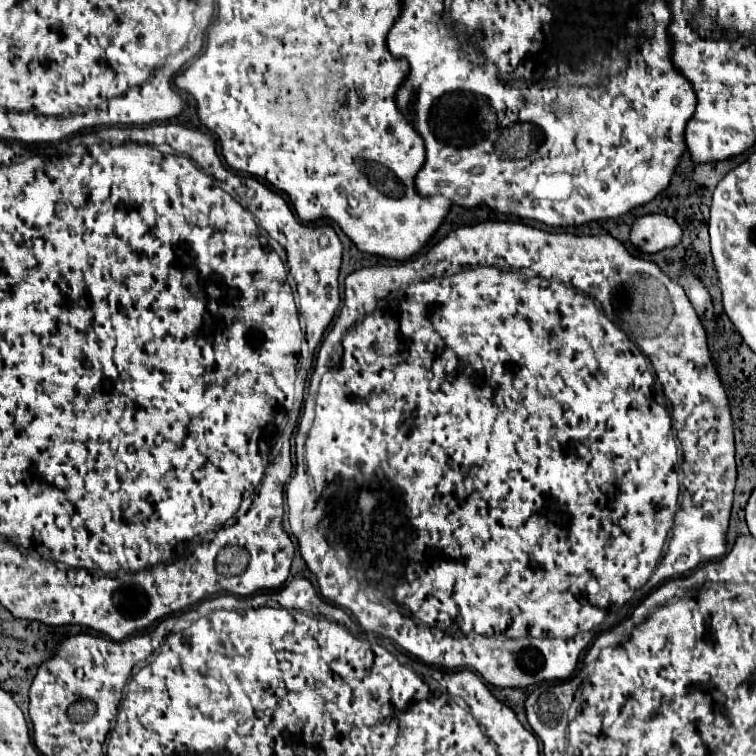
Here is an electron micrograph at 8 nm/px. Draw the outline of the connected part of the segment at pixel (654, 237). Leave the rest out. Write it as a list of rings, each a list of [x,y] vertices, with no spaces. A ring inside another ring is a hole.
[[[644,215],[630,227],[630,243],[640,253],[658,253],[666,247],[674,247],[682,237],[682,229],[672,217]]]

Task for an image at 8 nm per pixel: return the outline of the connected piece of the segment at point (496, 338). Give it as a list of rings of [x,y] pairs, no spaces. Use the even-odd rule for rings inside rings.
[[[486,221],[486,223],[480,223],[480,225],[474,225],[474,227],[460,227],[460,229],[456,229],[456,231],[452,231],[452,233],[448,233],[448,235],[446,235],[446,237],[444,237],[444,239],[442,239],[442,241],[438,241],[438,243],[436,243],[436,245],[434,245],[434,247],[430,247],[430,251],[428,251],[428,253],[426,253],[426,255],[418,255],[418,257],[416,257],[416,259],[412,259],[412,261],[406,261],[406,263],[398,263],[398,265],[378,265],[378,267],[364,267],[364,269],[360,269],[360,271],[354,271],[354,273],[350,273],[350,275],[348,275],[348,277],[346,277],[346,281],[344,281],[344,303],[342,303],[342,309],[340,309],[340,315],[338,315],[338,319],[336,319],[336,321],[334,321],[334,327],[332,327],[332,331],[330,331],[330,333],[328,333],[328,335],[326,335],[326,339],[324,339],[324,343],[322,343],[322,347],[320,347],[320,351],[318,351],[318,359],[316,359],[316,366],[315,366],[315,367],[314,367],[314,372],[313,372],[313,373],[312,373],[312,377],[311,377],[311,378],[310,378],[310,381],[309,381],[309,386],[308,386],[308,394],[306,394],[306,395],[305,395],[305,399],[304,399],[304,410],[303,410],[303,411],[302,411],[302,414],[301,414],[301,417],[300,417],[300,420],[299,420],[299,422],[298,422],[298,426],[297,426],[297,432],[296,432],[296,475],[294,475],[294,477],[292,477],[292,481],[290,481],[290,483],[288,483],[288,491],[286,491],[286,501],[288,501],[288,523],[290,523],[290,531],[292,531],[292,535],[294,535],[294,537],[296,537],[296,539],[298,539],[298,547],[300,547],[300,553],[302,553],[302,557],[304,557],[304,561],[306,561],[306,565],[308,565],[308,569],[310,569],[310,571],[312,571],[312,573],[314,573],[314,575],[316,575],[316,579],[318,579],[318,585],[320,585],[320,593],[322,593],[322,595],[324,595],[324,597],[326,597],[326,599],[330,599],[330,601],[334,601],[334,603],[336,603],[336,605],[340,605],[340,607],[344,607],[344,609],[348,609],[348,611],[350,611],[350,613],[352,613],[352,615],[354,615],[354,617],[356,617],[356,619],[358,619],[358,623],[360,623],[360,625],[362,625],[362,629],[366,629],[366,631],[372,631],[372,632],[374,632],[374,633],[376,633],[376,634],[378,634],[378,635],[384,635],[384,637],[387,637],[387,638],[389,638],[389,639],[391,639],[391,640],[392,640],[392,641],[395,641],[395,643],[396,643],[396,644],[397,644],[397,645],[398,645],[398,646],[400,646],[400,647],[401,647],[401,648],[402,648],[402,649],[404,649],[404,651],[406,651],[406,652],[407,652],[407,653],[409,653],[409,654],[410,654],[410,655],[412,655],[412,656],[414,656],[414,657],[416,657],[416,658],[418,658],[418,659],[422,659],[422,661],[424,661],[424,663],[428,663],[428,665],[434,665],[434,667],[442,667],[442,669],[444,669],[444,667],[446,667],[446,669],[470,669],[470,671],[476,671],[476,673],[478,673],[478,675],[480,675],[480,677],[484,677],[484,681],[488,681],[488,683],[490,683],[490,685],[496,685],[496,687],[522,687],[522,689],[524,689],[524,687],[530,687],[530,685],[534,685],[534,683],[540,683],[540,681],[562,681],[562,679],[568,679],[568,677],[570,677],[570,675],[572,675],[572,673],[574,673],[574,669],[576,669],[576,665],[578,665],[578,657],[580,657],[580,655],[582,655],[582,651],[584,651],[584,649],[586,649],[586,647],[588,647],[588,645],[590,645],[590,641],[592,641],[592,639],[590,639],[590,633],[582,633],[582,637],[574,637],[574,635],[576,635],[576,633],[578,633],[578,631],[596,631],[596,629],[600,629],[600,631],[604,631],[604,629],[610,629],[610,627],[612,627],[612,625],[616,625],[616,623],[618,623],[618,621],[620,621],[620,619],[622,619],[622,615],[620,615],[620,611],[622,611],[622,609],[620,609],[620,607],[624,607],[624,605],[626,605],[626,603],[628,603],[628,601],[630,601],[630,599],[632,599],[632,597],[634,597],[634,591],[636,591],[636,589],[640,589],[640,587],[642,587],[642,585],[644,585],[644,583],[646,583],[646,581],[648,581],[648,579],[650,579],[650,573],[652,573],[652,571],[654,571],[654,565],[656,565],[656,563],[658,563],[658,559],[660,559],[660,555],[662,555],[662,545],[664,545],[664,543],[666,543],[666,553],[664,553],[664,555],[662,555],[662,558],[661,558],[661,560],[660,560],[660,561],[659,561],[659,563],[658,563],[658,567],[656,567],[656,571],[654,571],[654,573],[653,573],[653,575],[652,575],[652,576],[651,576],[651,579],[650,579],[650,580],[649,580],[649,582],[648,582],[648,583],[647,583],[647,584],[646,584],[646,585],[645,585],[645,586],[644,586],[644,588],[643,588],[643,590],[647,590],[647,591],[649,591],[649,590],[651,590],[651,589],[652,589],[652,588],[655,588],[655,587],[657,587],[657,586],[658,586],[658,585],[660,585],[660,583],[662,583],[662,581],[666,581],[666,580],[669,580],[669,579],[672,579],[672,577],[680,577],[680,575],[682,575],[682,573],[688,573],[688,571],[692,571],[692,569],[696,569],[696,567],[698,567],[698,565],[700,565],[700,563],[706,563],[706,561],[712,561],[712,559],[718,559],[718,557],[722,557],[722,555],[724,555],[724,553],[726,553],[726,531],[728,531],[728,519],[730,519],[730,509],[732,509],[732,495],[734,495],[734,483],[736,483],[736,461],[734,461],[734,435],[732,435],[732,417],[730,417],[730,407],[728,407],[728,397],[726,397],[726,391],[724,391],[724,385],[722,385],[722,381],[720,381],[720,377],[718,377],[718,373],[716,373],[716,367],[714,367],[714,363],[712,363],[712,359],[710,359],[710,353],[708,353],[708,345],[706,345],[706,333],[704,333],[704,327],[702,327],[702,323],[700,323],[700,319],[698,319],[698,315],[696,315],[696,311],[694,311],[694,309],[692,309],[692,305],[690,305],[690,301],[688,301],[688,297],[686,297],[686,293],[684,293],[684,289],[682,289],[682,287],[680,287],[680,285],[678,285],[678,283],[674,283],[674,281],[672,281],[672,279],[668,279],[668,277],[666,277],[666,275],[664,275],[664,273],[662,273],[662,271],[660,271],[660,267],[658,267],[658,265],[656,265],[656,263],[652,263],[652,261],[646,261],[646,259],[640,259],[640,257],[632,257],[632,255],[630,255],[630,253],[628,253],[628,251],[626,251],[626,247],[624,247],[624,245],[622,245],[622,243],[620,243],[620,241],[618,241],[618,239],[614,239],[614,237],[610,237],[610,235],[572,235],[572,233],[548,233],[548,231],[542,231],[542,229],[536,229],[536,227],[530,227],[530,225],[524,225],[524,223],[500,223],[500,221]],[[588,295],[590,295],[590,297],[594,297],[594,299],[596,299],[596,301],[598,301],[598,303],[600,303],[600,305],[602,305],[602,309],[604,309],[604,311],[602,311],[602,309],[598,309],[598,307],[596,307],[596,305],[594,305],[594,301],[592,301],[592,299],[590,299],[590,297],[588,297]],[[336,343],[342,343],[342,349],[339,349],[339,350],[338,350],[338,353],[336,353],[336,355],[334,355],[334,351],[332,351],[332,349],[334,349],[334,345],[336,345]],[[666,399],[668,399],[668,401],[670,401],[670,405],[672,405],[672,417],[674,417],[674,425],[676,425],[676,437],[678,437],[678,441],[680,441],[680,445],[682,445],[682,457],[684,457],[684,461],[682,461],[682,471],[684,471],[684,481],[682,481],[682,487],[684,487],[684,491],[682,491],[682,505],[680,505],[680,509],[678,509],[678,475],[676,475],[676,467],[678,467],[678,449],[676,449],[676,437],[674,437],[674,429],[672,429],[672,417],[670,417],[670,413],[668,413],[668,401],[666,401]],[[402,521],[406,521],[406,549],[402,549]],[[422,545],[424,545],[424,547],[426,547],[426,549],[430,549],[430,567],[428,567],[428,569],[426,569],[426,571],[418,571],[418,573],[414,573],[414,575],[412,575],[412,577],[410,577],[410,575],[408,575],[408,573],[406,573],[406,571],[408,571],[408,567],[410,567],[410,563],[406,563],[406,569],[404,569],[404,571],[402,571],[402,573],[400,573],[400,575],[398,575],[398,567],[400,567],[400,565],[402,565],[402,563],[400,563],[400,561],[402,561],[402,557],[408,557],[408,559],[410,559],[410,557],[414,557],[414,559],[416,559],[416,557],[420,557],[420,555],[422,555],[422,551],[420,551],[420,549],[422,549]]]

